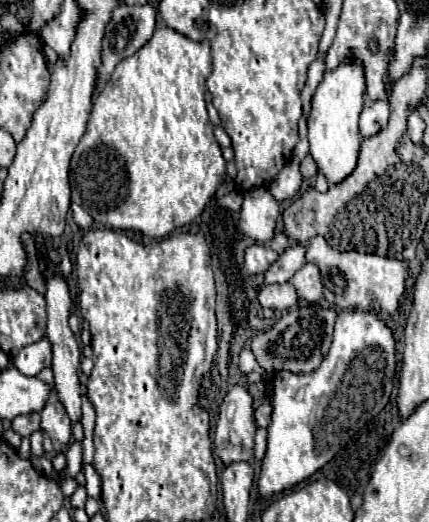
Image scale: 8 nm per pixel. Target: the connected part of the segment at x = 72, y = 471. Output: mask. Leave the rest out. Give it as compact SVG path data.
M74 441L72 445L70 445L70 449L68 449L68 453L66 453L66 475L76 475L78 471L80 471L80 467L82 467L82 443L78 443L78 441Z

